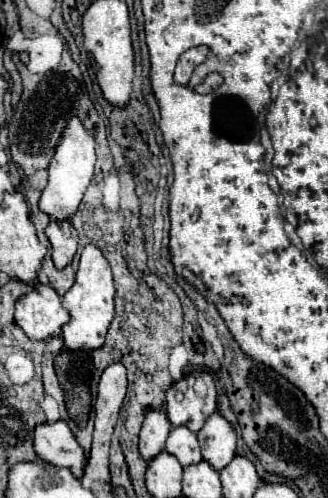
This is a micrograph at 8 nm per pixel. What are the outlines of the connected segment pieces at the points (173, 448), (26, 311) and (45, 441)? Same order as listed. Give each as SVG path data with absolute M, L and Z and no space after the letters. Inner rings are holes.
M187 427L171 429L165 451L175 455L175 459L179 459L179 463L183 467L201 461L201 449L199 449L199 443L197 443L197 435L191 433Z
M37 283L33 291L21 295L15 303L15 323L29 339L49 339L59 335L69 317L71 315L61 305L61 297L51 285Z
M65 421L43 423L35 427L33 449L43 461L55 467L67 467L77 479L81 479L85 455Z

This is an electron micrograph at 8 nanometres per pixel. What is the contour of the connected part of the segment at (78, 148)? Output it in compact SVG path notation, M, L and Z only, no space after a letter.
M71 117L67 121L67 127L63 129L61 141L55 147L55 155L53 155L49 167L47 167L49 181L47 181L47 187L41 193L39 209L55 221L71 219L71 215L77 211L77 207L83 199L83 193L85 193L87 185L91 183L93 167L95 167L95 139L93 139L91 133L87 133L87 129L81 125L79 119Z

